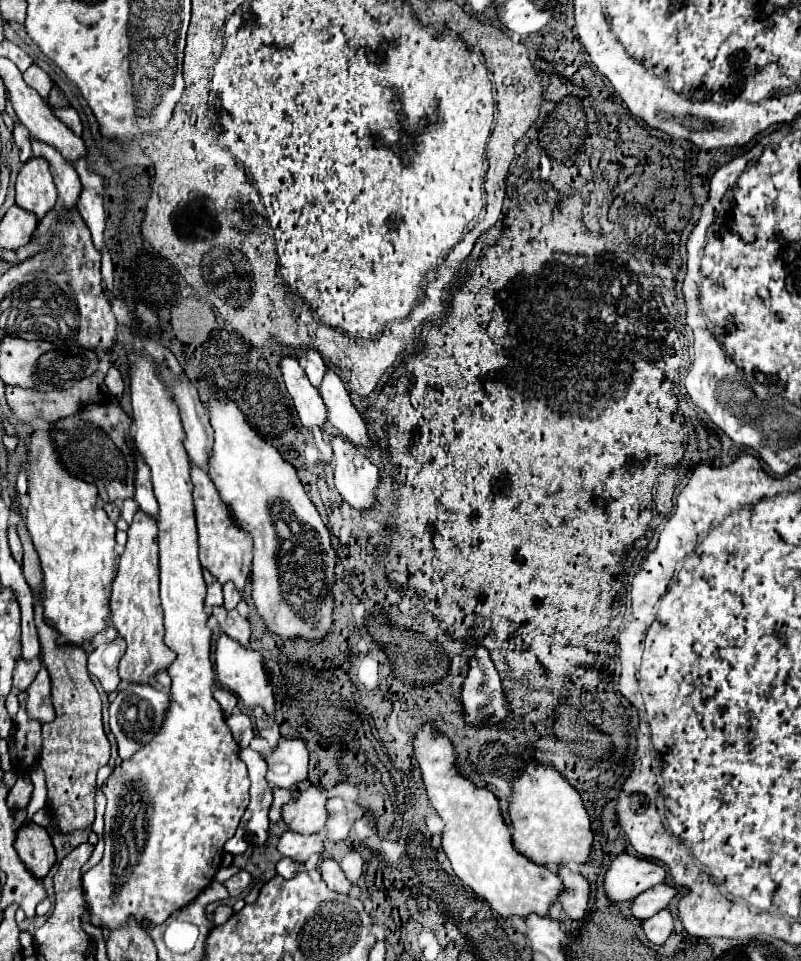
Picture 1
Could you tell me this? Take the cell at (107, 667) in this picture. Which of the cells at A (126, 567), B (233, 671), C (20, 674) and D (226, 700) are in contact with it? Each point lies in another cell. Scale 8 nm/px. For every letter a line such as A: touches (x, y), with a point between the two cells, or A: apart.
A: touches (121, 657)
B: apart
C: apart
D: apart

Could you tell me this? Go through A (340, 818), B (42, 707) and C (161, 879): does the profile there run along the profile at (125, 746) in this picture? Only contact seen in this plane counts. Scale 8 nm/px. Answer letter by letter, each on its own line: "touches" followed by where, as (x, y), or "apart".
A: apart
B: apart
C: touches (157, 731)

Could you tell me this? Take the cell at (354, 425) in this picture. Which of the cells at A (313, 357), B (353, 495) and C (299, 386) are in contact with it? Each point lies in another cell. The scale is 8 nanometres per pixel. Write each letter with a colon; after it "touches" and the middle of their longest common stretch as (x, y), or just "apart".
A: touches (323, 378)
B: touches (350, 442)
C: touches (324, 403)

